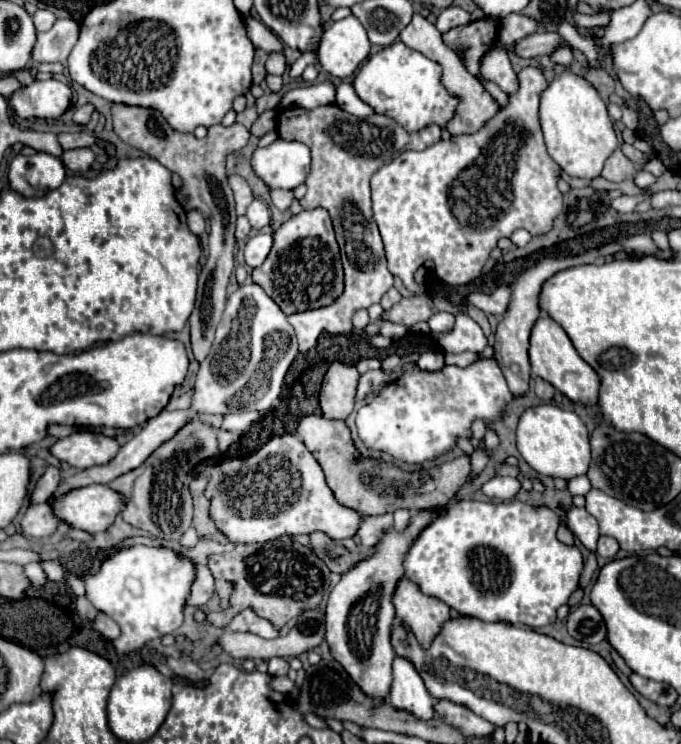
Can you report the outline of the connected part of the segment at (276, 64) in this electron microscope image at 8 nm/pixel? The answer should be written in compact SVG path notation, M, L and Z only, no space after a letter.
M270 53L268 55L268 61L266 61L266 73L270 75L284 75L288 69L286 65L286 59L282 53Z

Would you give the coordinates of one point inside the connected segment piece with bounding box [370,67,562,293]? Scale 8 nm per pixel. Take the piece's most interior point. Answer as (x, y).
(451, 203)

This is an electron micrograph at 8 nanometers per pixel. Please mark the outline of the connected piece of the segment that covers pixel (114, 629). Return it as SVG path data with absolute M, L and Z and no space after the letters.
M98 613L96 615L96 619L94 619L94 629L96 631L100 631L106 639L118 639L118 635L120 635L120 627L118 627L118 623L114 623L108 615L104 615L104 613Z

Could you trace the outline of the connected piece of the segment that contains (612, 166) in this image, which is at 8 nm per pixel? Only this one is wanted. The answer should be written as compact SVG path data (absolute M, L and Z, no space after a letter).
M616 149L610 155L610 159L606 159L602 177L606 177L608 181L622 181L626 177L636 177L636 169L634 169L634 163L628 161L620 149Z

